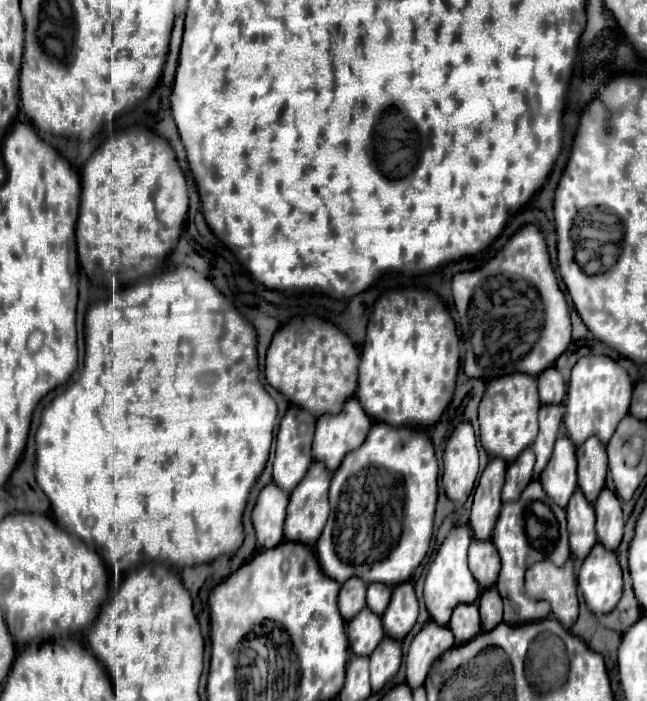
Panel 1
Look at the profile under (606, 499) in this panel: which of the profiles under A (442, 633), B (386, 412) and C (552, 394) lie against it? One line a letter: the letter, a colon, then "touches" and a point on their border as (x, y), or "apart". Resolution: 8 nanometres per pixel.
A: apart
B: apart
C: apart

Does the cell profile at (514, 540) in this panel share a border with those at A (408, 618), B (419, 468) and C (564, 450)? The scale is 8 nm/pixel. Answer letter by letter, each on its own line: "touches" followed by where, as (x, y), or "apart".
A: apart
B: apart
C: touches (548, 495)

